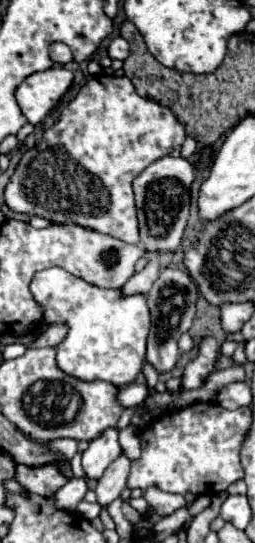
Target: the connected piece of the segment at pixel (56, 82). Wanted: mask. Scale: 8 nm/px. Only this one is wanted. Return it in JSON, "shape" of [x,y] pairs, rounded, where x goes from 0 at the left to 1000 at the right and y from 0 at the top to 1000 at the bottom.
{"shape":[[[251,122],[133,133],[63,162],[63,188],[118,228],[157,228],[275,162],[290,140]]]}

